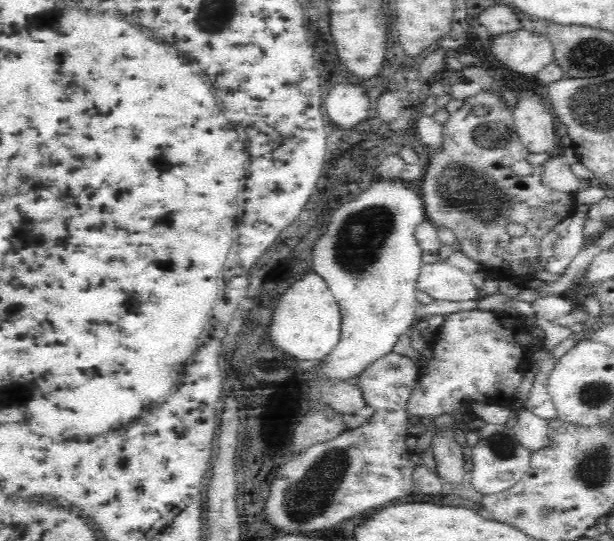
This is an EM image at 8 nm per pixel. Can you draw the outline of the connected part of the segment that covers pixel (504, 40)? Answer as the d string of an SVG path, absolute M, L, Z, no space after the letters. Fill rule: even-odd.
M523 28L491 34L488 50L500 64L524 76L534 76L554 62L550 39Z

